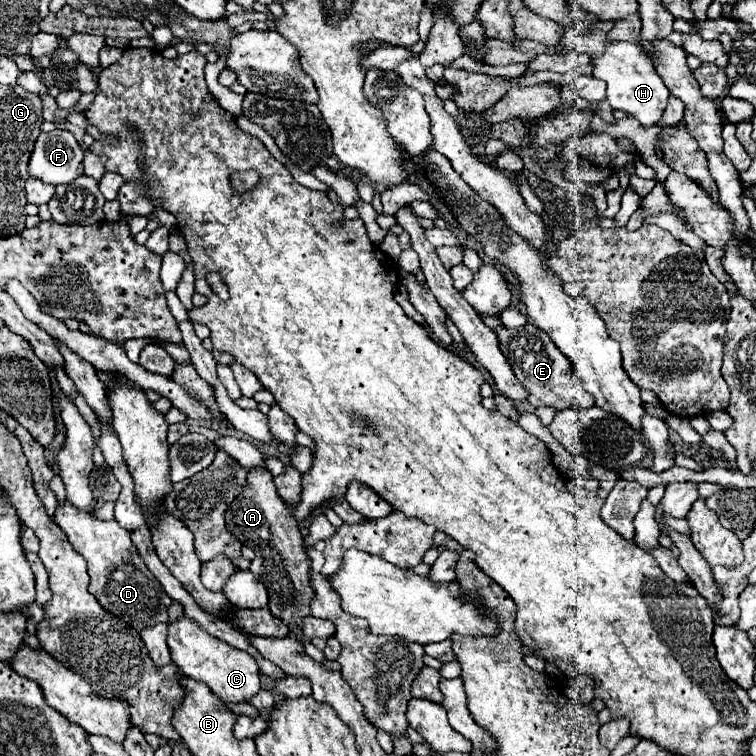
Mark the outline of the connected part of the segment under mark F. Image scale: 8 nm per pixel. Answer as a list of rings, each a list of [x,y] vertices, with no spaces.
[[[68,130],[42,132],[28,168],[44,184],[68,184],[84,174],[84,150]]]

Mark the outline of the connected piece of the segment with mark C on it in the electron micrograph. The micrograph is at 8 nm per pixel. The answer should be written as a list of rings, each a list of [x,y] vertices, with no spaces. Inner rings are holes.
[[[180,616],[178,620],[168,624],[166,642],[172,662],[178,664],[178,668],[192,680],[204,682],[222,700],[224,706],[228,706],[230,702],[244,702],[260,690],[260,668],[254,656],[250,656],[248,652],[240,652],[224,640],[210,636],[188,616]]]

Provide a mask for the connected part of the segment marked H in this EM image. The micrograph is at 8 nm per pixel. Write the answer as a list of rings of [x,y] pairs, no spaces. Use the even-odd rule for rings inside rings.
[[[608,40],[604,54],[600,56],[590,56],[592,58],[592,66],[594,66],[594,76],[604,80],[608,90],[608,104],[612,108],[624,110],[630,116],[638,118],[642,122],[644,128],[654,126],[666,108],[666,100],[670,96],[668,88],[664,86],[662,78],[658,76],[658,72],[654,70],[654,64],[650,60],[648,54],[642,52],[642,48],[638,48],[634,42],[620,42],[620,40]]]

